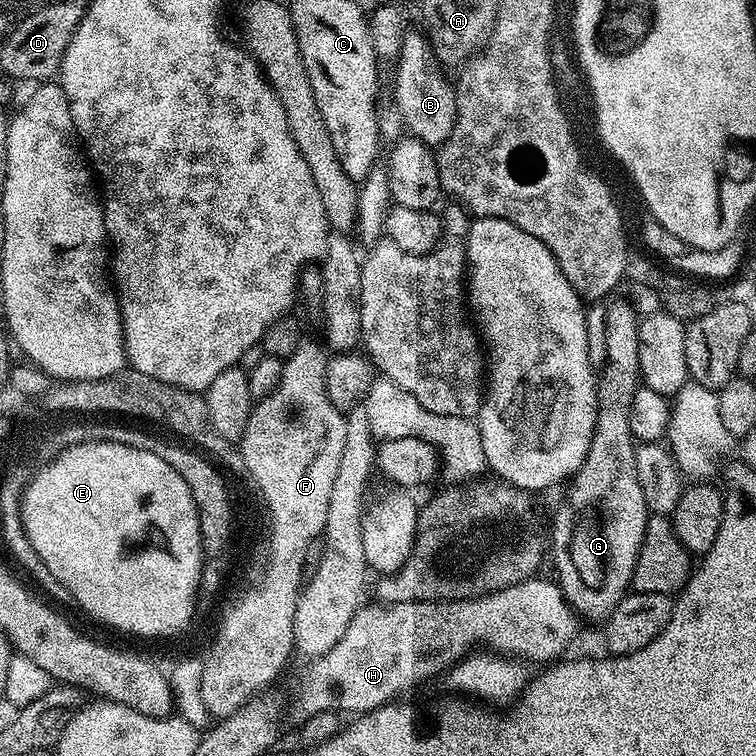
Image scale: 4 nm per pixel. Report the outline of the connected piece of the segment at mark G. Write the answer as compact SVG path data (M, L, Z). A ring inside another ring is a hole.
M631 303L618 304L609 315L607 323L607 356L602 363L602 375L596 386L598 414L594 438L590 450L584 459L584 465L572 477L567 485L568 493L556 512L556 521L550 532L550 560L556 563L556 576L560 589L563 590L568 605L576 611L577 617L588 620L607 622L612 619L617 607L624 600L632 586L632 575L636 559L646 534L650 515L642 485L638 482L638 469L635 466L635 454L638 447L630 428L630 412L634 403L635 392L642 387L640 363L638 362L638 330L640 320Z

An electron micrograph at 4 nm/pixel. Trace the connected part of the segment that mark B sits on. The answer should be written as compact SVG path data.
M409 31L404 37L396 67L396 108L409 128L411 135L427 144L429 148L439 149L441 144L452 139L456 125L456 90L453 81L448 81L440 71L442 65L423 31Z

